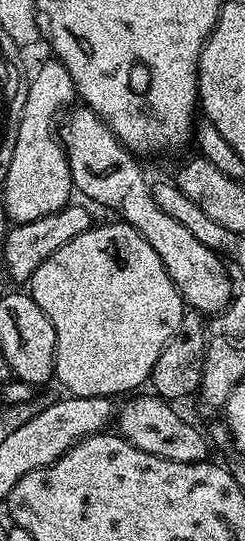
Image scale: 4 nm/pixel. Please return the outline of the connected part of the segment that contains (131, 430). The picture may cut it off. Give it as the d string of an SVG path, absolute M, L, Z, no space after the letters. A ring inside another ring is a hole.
M145 392L137 398L125 411L115 418L115 430L122 438L143 452L151 452L151 456L159 456L176 462L203 462L210 457L211 442L205 438L184 418L172 410L170 403L164 398Z

